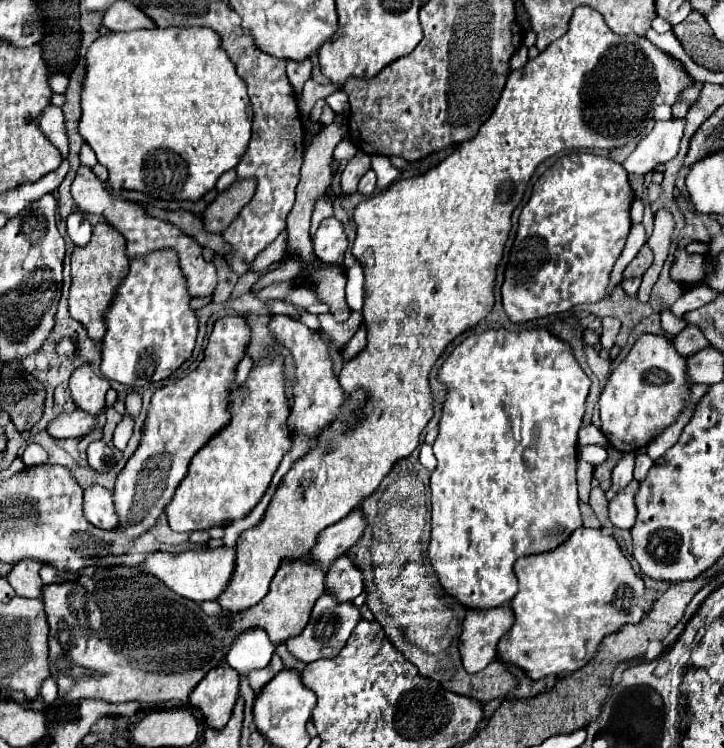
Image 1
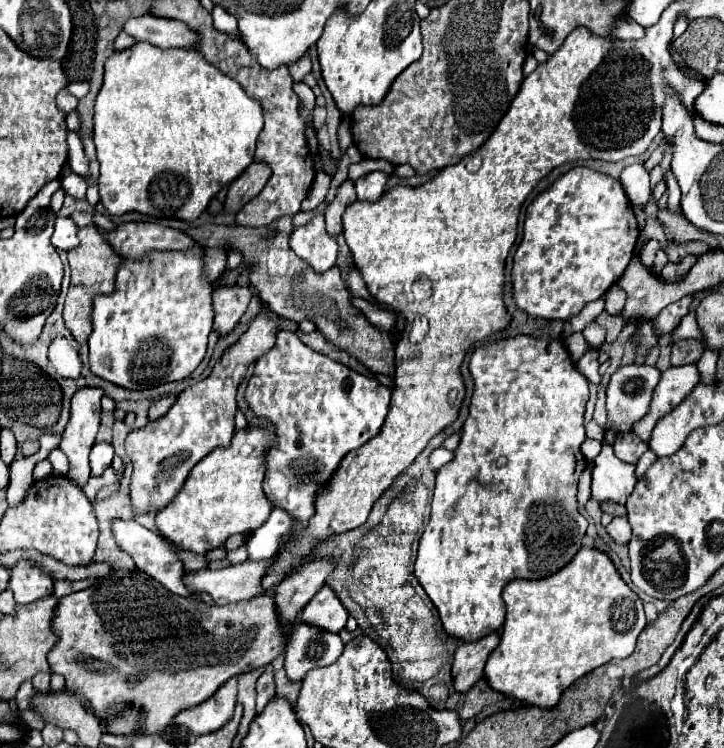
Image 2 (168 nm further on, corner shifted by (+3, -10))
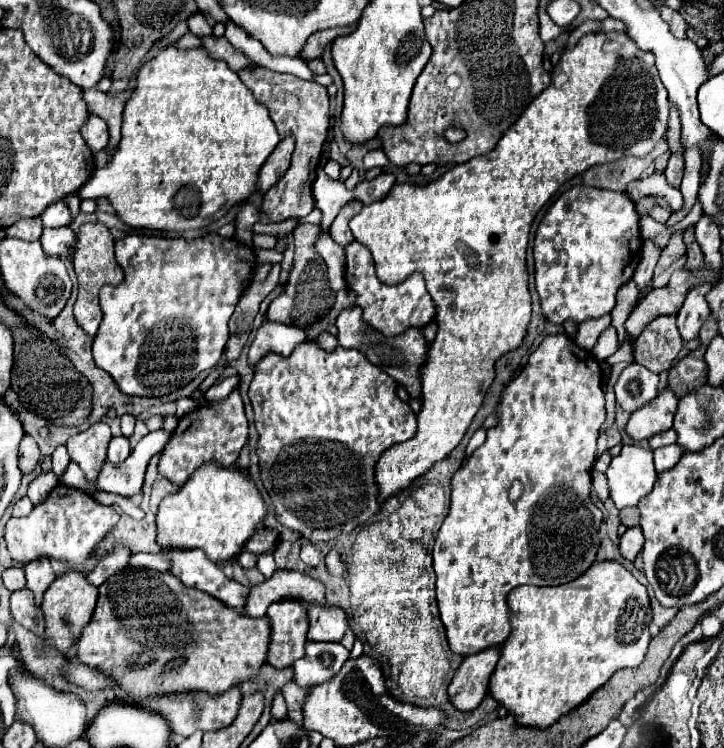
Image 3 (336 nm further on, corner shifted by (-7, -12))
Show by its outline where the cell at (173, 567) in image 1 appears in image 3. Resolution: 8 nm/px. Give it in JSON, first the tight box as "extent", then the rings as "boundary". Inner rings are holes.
{"extent":[246,570,326,618],"boundary":[[[276,570],[270,580],[250,588],[246,600],[246,614],[254,618],[264,618],[270,604],[280,600],[300,600],[312,604],[326,604],[326,586],[302,572]]]}

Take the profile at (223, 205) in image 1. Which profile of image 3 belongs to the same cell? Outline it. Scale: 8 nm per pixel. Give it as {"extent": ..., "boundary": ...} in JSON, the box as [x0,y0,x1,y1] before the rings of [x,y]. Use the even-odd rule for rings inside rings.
{"extent":[258,136,294,192],"boundary":[[[286,136],[284,140],[280,140],[280,144],[274,148],[274,152],[268,156],[268,160],[260,170],[260,180],[258,180],[260,192],[266,192],[284,176],[284,172],[290,166],[292,150],[294,150],[294,136]]]}

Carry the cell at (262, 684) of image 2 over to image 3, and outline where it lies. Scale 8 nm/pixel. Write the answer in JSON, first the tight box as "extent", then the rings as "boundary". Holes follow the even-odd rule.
{"extent":[272,694,288,720],"boundary":[[[278,694],[278,696],[274,698],[272,718],[274,718],[274,720],[286,720],[286,718],[288,718],[288,708],[286,708],[286,702],[284,702],[282,694]]]}

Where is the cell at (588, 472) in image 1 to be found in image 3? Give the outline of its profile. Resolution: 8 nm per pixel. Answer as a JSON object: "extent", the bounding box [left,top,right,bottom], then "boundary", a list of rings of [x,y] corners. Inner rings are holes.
{"extent":[592,472,610,502],"boundary":[[[594,472],[594,474],[592,474],[592,486],[594,486],[598,498],[600,498],[602,502],[606,502],[608,496],[610,496],[610,490],[608,490],[608,478],[606,478],[604,474],[600,474],[600,472]]]}

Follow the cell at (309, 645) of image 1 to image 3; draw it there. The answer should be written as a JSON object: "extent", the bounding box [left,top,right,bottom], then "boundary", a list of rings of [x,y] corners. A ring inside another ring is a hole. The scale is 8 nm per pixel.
{"extent":[294,642,350,688],"boundary":[[[340,642],[326,644],[306,644],[306,656],[294,662],[294,680],[302,688],[310,688],[312,684],[322,684],[340,672],[342,664],[348,660],[350,652]]]}

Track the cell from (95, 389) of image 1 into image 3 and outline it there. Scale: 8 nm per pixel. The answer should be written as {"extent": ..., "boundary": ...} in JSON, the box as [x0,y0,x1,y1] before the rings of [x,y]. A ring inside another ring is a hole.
{"extent":[66,422,110,480],"boundary":[[[96,422],[88,430],[70,436],[66,442],[70,460],[74,460],[88,480],[96,480],[102,462],[106,460],[106,448],[110,442],[110,426],[106,422]]]}

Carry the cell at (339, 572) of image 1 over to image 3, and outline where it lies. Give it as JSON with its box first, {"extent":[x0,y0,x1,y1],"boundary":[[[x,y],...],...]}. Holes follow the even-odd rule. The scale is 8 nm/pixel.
{"extent":[306,604,348,642],"boundary":[[[316,604],[306,606],[308,614],[308,640],[312,642],[340,642],[348,630],[346,614],[342,608],[318,608]]]}

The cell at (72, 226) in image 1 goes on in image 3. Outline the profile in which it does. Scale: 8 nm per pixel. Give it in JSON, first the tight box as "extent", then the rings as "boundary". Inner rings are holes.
{"extent":[40,228,76,256],"boundary":[[[44,228],[40,244],[46,256],[68,256],[74,252],[76,234],[70,228]]]}

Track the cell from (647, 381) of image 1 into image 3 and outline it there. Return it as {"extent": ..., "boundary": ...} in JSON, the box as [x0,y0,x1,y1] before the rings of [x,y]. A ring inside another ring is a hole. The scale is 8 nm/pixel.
{"extent":[616,364,658,412],"boundary":[[[630,364],[620,374],[616,386],[616,400],[626,412],[636,412],[658,394],[658,374],[640,364]]]}

